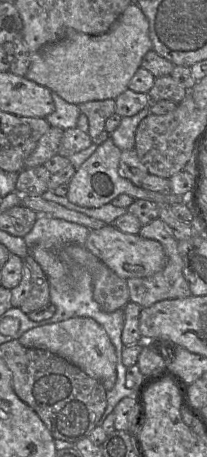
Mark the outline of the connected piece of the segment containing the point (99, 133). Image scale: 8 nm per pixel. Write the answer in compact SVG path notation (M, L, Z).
M115 99L94 100L78 104L82 114L88 118L88 134L92 143L102 144L110 133L105 129L106 120L115 113Z

